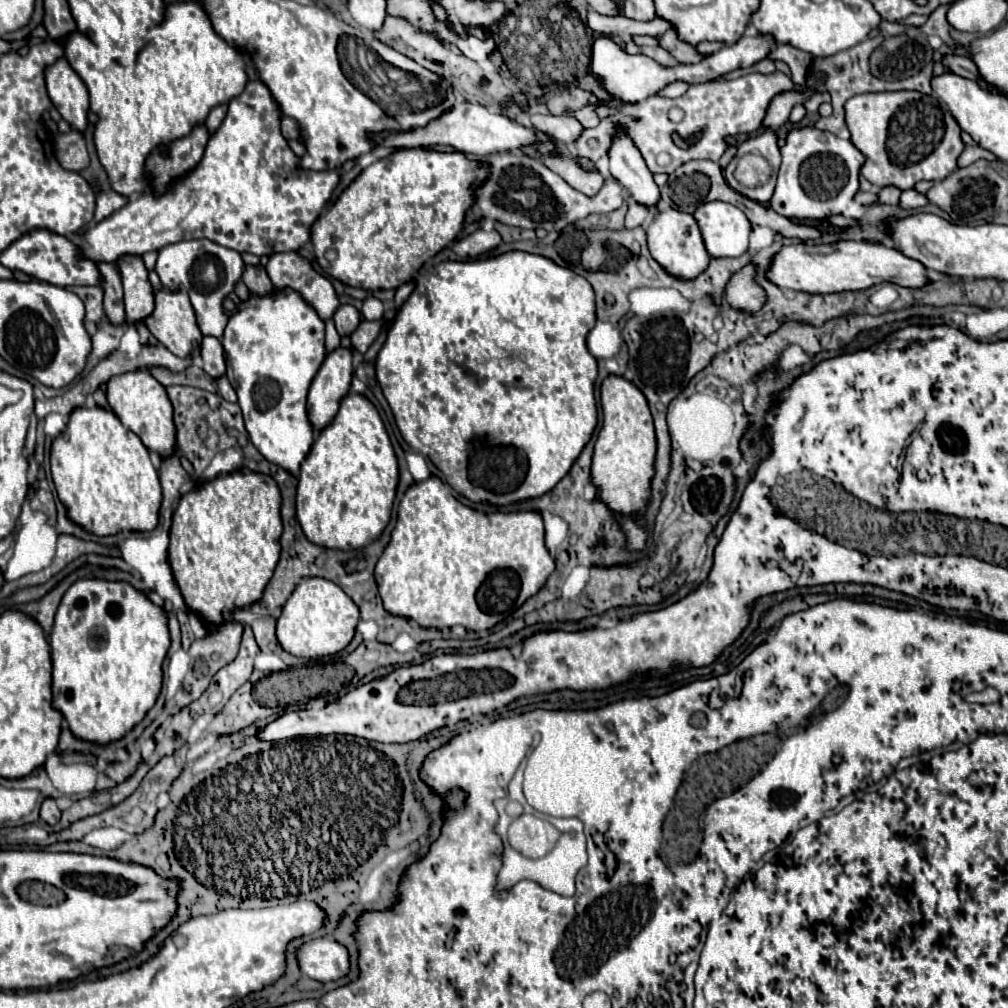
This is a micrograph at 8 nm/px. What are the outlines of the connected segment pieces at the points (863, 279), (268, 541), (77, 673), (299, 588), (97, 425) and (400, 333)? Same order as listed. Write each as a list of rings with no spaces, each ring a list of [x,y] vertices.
[[[838,241],[826,245],[782,245],[766,271],[766,277],[780,289],[806,291],[806,293],[840,293],[862,291],[870,285],[890,281],[904,287],[922,287],[928,283],[926,269],[914,259],[906,259],[902,253],[888,249],[880,243],[866,241]]]
[[[256,471],[224,473],[182,495],[172,517],[168,561],[186,605],[208,623],[220,625],[234,607],[262,597],[280,559],[280,503],[278,483]]]
[[[78,579],[64,593],[54,627],[50,631],[52,647],[52,693],[72,733],[92,743],[110,743],[120,739],[146,711],[156,703],[162,687],[162,661],[170,647],[170,631],[166,611],[154,605],[146,593],[134,589],[126,581]]]
[[[306,577],[296,585],[282,607],[276,621],[276,637],[280,645],[296,657],[326,657],[340,653],[352,641],[358,619],[358,605],[336,583],[322,577]]]
[[[76,407],[66,423],[66,429],[54,437],[50,447],[50,467],[58,497],[68,509],[68,517],[96,535],[114,535],[120,531],[152,531],[158,525],[158,509],[162,489],[158,471],[152,465],[144,443],[134,435],[120,417],[104,407]]]
[[[506,251],[502,255],[488,257],[488,259],[444,261],[440,265],[434,265],[430,273],[422,273],[416,279],[416,287],[412,295],[396,313],[396,319],[392,327],[388,329],[386,343],[382,345],[376,357],[376,377],[382,387],[384,397],[390,403],[392,415],[396,419],[396,425],[404,441],[410,447],[428,455],[430,461],[444,473],[450,487],[466,495],[470,501],[488,501],[494,505],[508,505],[514,501],[548,493],[572,467],[574,459],[580,455],[582,447],[588,443],[596,427],[594,381],[596,381],[598,371],[596,371],[596,359],[586,349],[586,333],[592,329],[594,321],[596,321],[596,313],[594,313],[592,285],[582,275],[556,265],[548,257],[524,253],[524,251]]]

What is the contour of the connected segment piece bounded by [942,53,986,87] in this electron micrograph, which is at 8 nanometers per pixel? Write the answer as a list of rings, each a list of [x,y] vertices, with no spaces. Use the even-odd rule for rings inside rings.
[[[950,53],[950,55],[944,55],[944,57],[942,57],[942,65],[944,65],[944,69],[948,69],[948,71],[960,75],[960,77],[968,77],[968,79],[972,79],[972,81],[978,81],[982,87],[986,87],[986,85],[980,81],[980,77],[978,77],[976,65],[974,65],[968,57]]]

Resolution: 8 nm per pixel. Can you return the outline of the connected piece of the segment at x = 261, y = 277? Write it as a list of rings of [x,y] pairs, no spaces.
[[[246,265],[242,273],[242,281],[250,291],[254,291],[254,295],[262,295],[262,291],[270,291],[272,287],[266,269],[262,265]]]

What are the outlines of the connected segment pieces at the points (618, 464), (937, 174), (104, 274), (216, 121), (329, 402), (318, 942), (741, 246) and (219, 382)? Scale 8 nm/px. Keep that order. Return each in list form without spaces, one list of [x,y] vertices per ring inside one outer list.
[[[608,375],[600,385],[602,405],[602,429],[594,443],[592,459],[592,483],[598,487],[598,495],[616,513],[644,511],[648,501],[650,479],[654,475],[656,437],[652,415],[644,393],[628,379],[620,375]]]
[[[884,91],[884,93],[862,93],[854,95],[844,105],[846,125],[850,131],[850,141],[866,157],[862,165],[862,175],[876,187],[896,185],[900,189],[910,189],[922,179],[942,181],[954,169],[960,153],[964,151],[964,141],[960,137],[960,127],[954,115],[940,107],[938,99],[920,91]]]
[[[96,263],[100,277],[102,277],[102,289],[104,289],[104,309],[106,317],[112,323],[124,321],[124,303],[122,303],[122,283],[120,275],[114,263]]]
[[[226,103],[214,107],[214,109],[208,113],[208,117],[206,117],[206,127],[208,127],[208,131],[214,133],[214,131],[220,127],[220,123],[222,123],[224,117],[226,117]]]
[[[338,347],[324,359],[318,369],[310,393],[308,393],[308,415],[316,429],[326,427],[334,419],[340,399],[350,391],[352,379],[352,349]]]
[[[316,937],[296,951],[298,965],[304,975],[316,981],[336,981],[348,973],[348,951],[340,943]]]
[[[708,201],[694,211],[694,219],[712,257],[738,257],[748,251],[752,225],[738,207],[724,201]]]
[[[218,377],[218,379],[214,379],[214,383],[216,383],[216,389],[218,389],[218,393],[226,399],[226,401],[236,401],[236,391],[232,389],[232,385],[224,379],[224,377]]]

